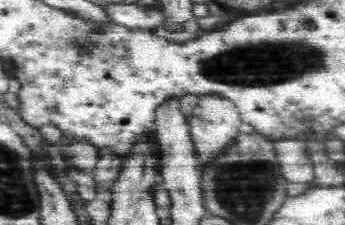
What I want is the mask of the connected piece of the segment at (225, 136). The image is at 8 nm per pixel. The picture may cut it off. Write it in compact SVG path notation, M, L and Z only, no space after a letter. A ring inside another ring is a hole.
M215 92L196 97L197 106L188 123L198 157L201 163L208 163L220 153L222 146L235 139L242 122L235 102L229 98Z

